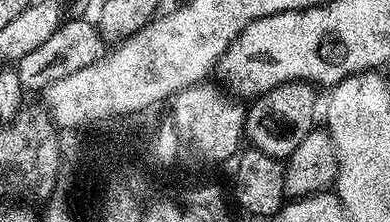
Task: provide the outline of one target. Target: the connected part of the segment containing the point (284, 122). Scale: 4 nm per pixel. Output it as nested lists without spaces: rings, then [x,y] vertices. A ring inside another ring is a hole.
[[[290,81],[273,87],[268,93],[259,94],[247,109],[246,140],[270,157],[291,157],[305,137],[317,127],[315,116],[321,113],[319,93],[320,90],[310,81]]]

